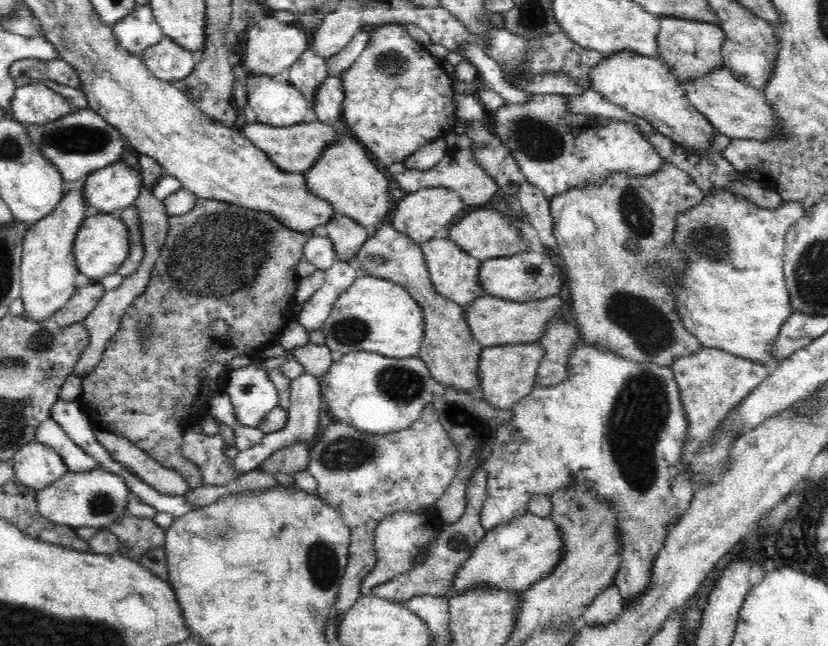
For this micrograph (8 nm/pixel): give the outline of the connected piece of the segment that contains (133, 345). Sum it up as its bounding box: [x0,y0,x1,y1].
[78,197,311,490]

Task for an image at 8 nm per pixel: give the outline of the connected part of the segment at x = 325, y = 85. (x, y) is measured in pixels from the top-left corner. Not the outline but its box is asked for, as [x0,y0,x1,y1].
[312,76,344,125]

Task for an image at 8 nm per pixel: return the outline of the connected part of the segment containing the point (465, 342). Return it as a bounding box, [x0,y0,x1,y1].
[355,219,484,393]

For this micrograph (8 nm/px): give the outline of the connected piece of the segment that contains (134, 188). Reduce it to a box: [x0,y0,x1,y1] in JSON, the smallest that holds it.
[82,162,142,214]

